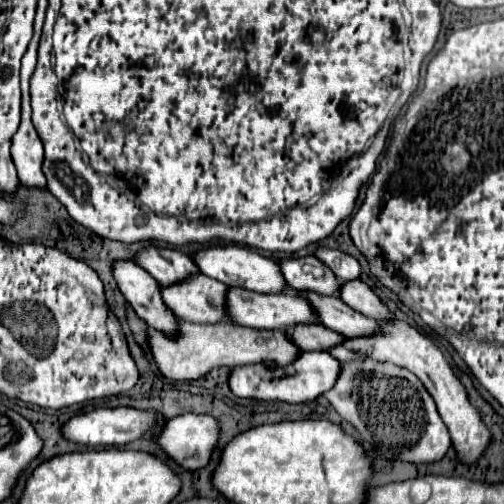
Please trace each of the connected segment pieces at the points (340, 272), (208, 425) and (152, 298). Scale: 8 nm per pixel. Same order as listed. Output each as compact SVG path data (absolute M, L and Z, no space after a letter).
M318 246L318 250L314 252L314 256L318 260L322 260L336 274L336 278L340 282L348 282L348 280L360 278L360 264L350 254L344 254L344 252L334 250L334 248Z
M182 414L182 416L166 420L164 432L158 434L154 440L182 468L186 468L186 470L200 470L200 468L208 466L208 462L212 458L212 452L218 446L218 438L220 438L220 424L218 424L216 418L212 418L212 416L198 416L198 414Z
M114 260L112 276L128 304L144 322L170 336L176 334L178 318L170 308L166 308L160 296L158 282L144 268L140 268L132 260Z

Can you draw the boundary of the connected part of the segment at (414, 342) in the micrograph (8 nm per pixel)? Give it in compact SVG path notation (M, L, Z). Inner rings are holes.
M378 320L378 334L370 334L366 338L346 338L342 346L334 346L326 350L332 354L338 362L348 362L348 360L364 360L364 358L374 358L378 362L392 362L396 366L404 366L410 372L414 372L418 378L422 378L422 384L430 390L432 398L436 400L438 412L442 420L446 422L452 438L452 446L456 448L458 456L464 462L476 462L478 456L484 452L484 448L490 442L490 432L486 430L478 410L468 402L466 390L460 384L460 380L454 376L450 364L442 356L442 352L436 348L436 344L422 336L416 328L402 320Z

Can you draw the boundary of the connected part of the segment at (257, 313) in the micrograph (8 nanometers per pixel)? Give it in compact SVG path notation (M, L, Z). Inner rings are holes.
M228 288L226 292L226 314L242 326L258 328L258 330L290 330L290 326L296 324L318 324L318 318L314 310L310 308L308 300L294 292L282 292L282 294L254 294L250 290L242 288Z

